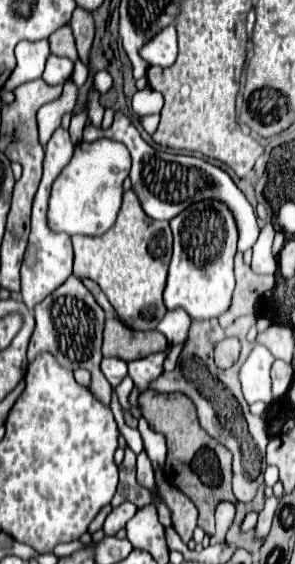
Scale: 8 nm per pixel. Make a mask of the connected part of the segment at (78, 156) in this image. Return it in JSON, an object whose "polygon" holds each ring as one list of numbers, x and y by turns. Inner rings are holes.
{"polygon":[[98,138,94,142,78,142,72,156,72,164,64,168,60,178,52,184,48,202,48,224,54,232,66,232,70,236,102,236,108,232,122,208,122,184,130,174,132,158,128,148,120,142]]}

